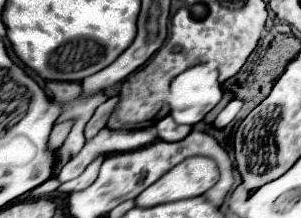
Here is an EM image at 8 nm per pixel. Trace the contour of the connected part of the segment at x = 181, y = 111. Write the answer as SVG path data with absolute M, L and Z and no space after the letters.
M213 62L195 64L177 74L167 92L167 104L171 118L177 124L197 124L211 112L223 96L223 88L217 80L217 66Z

